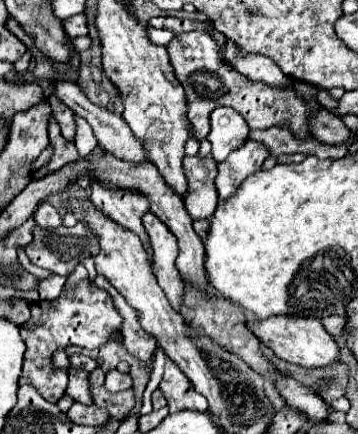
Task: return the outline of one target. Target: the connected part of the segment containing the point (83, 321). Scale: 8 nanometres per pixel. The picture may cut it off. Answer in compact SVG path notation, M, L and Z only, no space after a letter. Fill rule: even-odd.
M90 279L80 281L76 289L62 289L62 293L52 301L32 303L30 319L20 325L20 335L26 343L20 385L30 383L46 401L58 403L66 391L68 373L66 369L52 367L52 355L68 345L98 349L110 339L114 329L120 329L120 315L112 307L112 299L106 295L106 291L98 289Z

